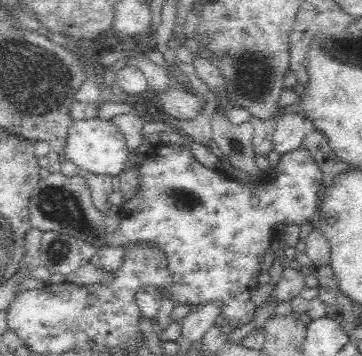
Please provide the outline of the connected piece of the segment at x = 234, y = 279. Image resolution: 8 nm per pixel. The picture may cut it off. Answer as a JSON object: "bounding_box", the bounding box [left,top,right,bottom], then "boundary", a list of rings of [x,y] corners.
{"bounding_box":[104,144,323,328],"boundary":[[[164,144],[155,156],[147,158],[138,168],[137,194],[125,201],[119,212],[119,228],[110,231],[104,246],[123,247],[151,241],[158,246],[166,258],[166,265],[172,272],[171,300],[173,304],[203,304],[215,301],[219,314],[227,319],[227,326],[239,328],[246,325],[256,315],[257,306],[251,301],[249,292],[258,284],[261,258],[270,248],[275,235],[279,234],[278,225],[304,225],[315,222],[316,205],[319,206],[319,192],[323,188],[322,172],[307,148],[293,150],[281,155],[276,167],[278,174],[267,181],[253,186],[229,179],[215,169],[205,168],[193,156],[188,145]]]}

